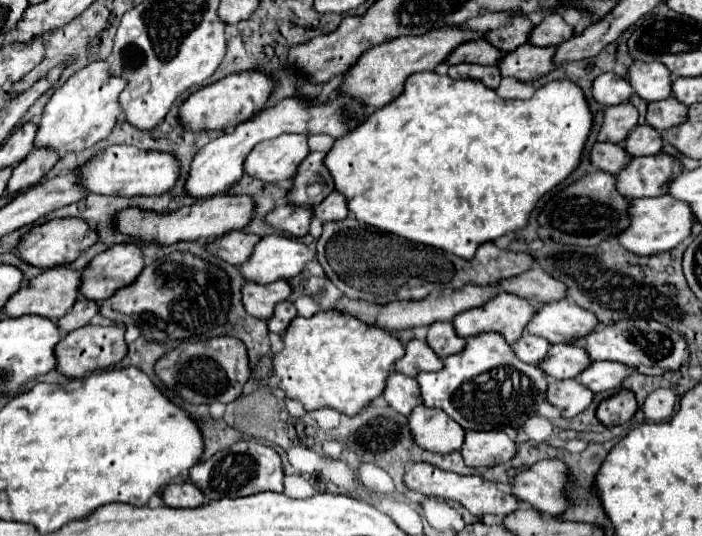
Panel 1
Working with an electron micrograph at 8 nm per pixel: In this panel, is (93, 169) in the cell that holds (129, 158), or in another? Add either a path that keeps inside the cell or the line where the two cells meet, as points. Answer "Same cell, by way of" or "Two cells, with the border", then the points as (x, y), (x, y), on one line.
Same cell, by way of (126, 175), (95, 172)

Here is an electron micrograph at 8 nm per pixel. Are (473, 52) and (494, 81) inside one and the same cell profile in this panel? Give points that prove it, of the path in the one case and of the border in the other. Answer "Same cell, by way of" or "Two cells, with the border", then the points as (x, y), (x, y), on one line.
Two cells, with the border (450, 65), (472, 63), (479, 64), (482, 66), (498, 67)

